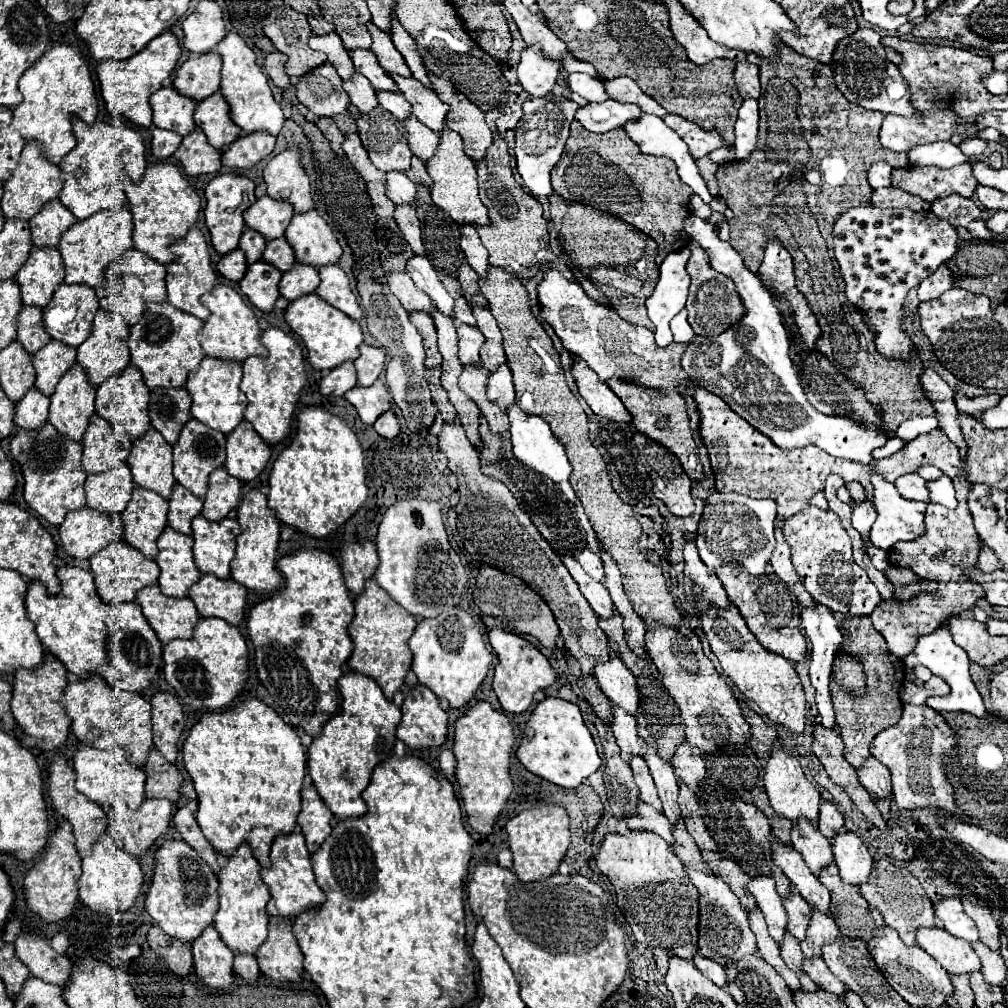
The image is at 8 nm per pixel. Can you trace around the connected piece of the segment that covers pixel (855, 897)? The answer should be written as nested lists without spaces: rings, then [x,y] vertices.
[[[836,864],[826,866],[818,874],[818,880],[830,890],[830,916],[844,936],[868,942],[874,930],[884,926],[880,912],[860,896],[858,888],[842,882]]]

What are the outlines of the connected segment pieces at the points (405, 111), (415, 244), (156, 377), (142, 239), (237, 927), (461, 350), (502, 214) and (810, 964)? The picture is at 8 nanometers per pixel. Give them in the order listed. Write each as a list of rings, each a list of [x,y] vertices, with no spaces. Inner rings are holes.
[[[376,90],[376,98],[378,98],[378,104],[380,104],[384,110],[392,112],[398,120],[404,120],[404,118],[410,116],[410,112],[412,112],[408,100],[406,100],[398,90],[394,90],[394,92]]]
[[[396,206],[394,212],[394,220],[400,228],[400,232],[404,234],[406,242],[410,244],[410,248],[414,250],[414,254],[424,254],[424,246],[422,246],[422,236],[420,236],[420,224],[414,212],[414,206]]]
[[[168,302],[164,304],[148,304],[146,314],[142,320],[130,328],[128,336],[128,348],[132,356],[132,366],[136,366],[142,372],[144,384],[154,388],[182,388],[186,384],[186,378],[190,372],[194,372],[202,358],[202,346],[198,342],[198,334],[202,330],[204,322],[200,318],[194,318],[192,314],[186,314],[178,308],[172,308]]]
[[[172,162],[150,164],[138,184],[134,184],[132,180],[124,182],[124,192],[128,196],[130,212],[134,216],[134,248],[144,252],[148,258],[160,262],[162,266],[172,264],[174,254],[170,252],[170,246],[176,240],[182,240],[198,220],[198,194],[182,176],[178,166]]]
[[[242,844],[232,858],[228,858],[226,866],[222,866],[218,874],[218,894],[220,894],[220,908],[214,918],[214,928],[218,930],[222,942],[234,952],[234,954],[256,954],[256,950],[262,946],[262,942],[268,936],[268,886],[260,878],[260,864],[252,856],[252,850],[248,844]]]
[[[460,324],[458,326],[458,358],[462,364],[474,364],[480,362],[478,350],[484,344],[484,336],[476,326]]]
[[[500,134],[494,136],[492,146],[486,150],[486,156],[476,162],[478,170],[478,188],[480,200],[488,208],[490,224],[478,226],[478,236],[486,250],[490,252],[490,264],[500,266],[516,278],[534,278],[536,272],[544,272],[548,264],[556,260],[554,252],[548,244],[546,220],[542,218],[542,204],[528,194],[520,184],[516,184],[510,168],[510,156],[506,150],[506,142]],[[546,250],[546,262],[536,262],[538,252]]]
[[[820,956],[818,958],[806,958],[802,962],[802,970],[812,978],[814,984],[824,988],[826,992],[832,992],[838,996],[842,996],[846,992],[846,986],[828,970],[828,966],[824,964],[824,960]]]

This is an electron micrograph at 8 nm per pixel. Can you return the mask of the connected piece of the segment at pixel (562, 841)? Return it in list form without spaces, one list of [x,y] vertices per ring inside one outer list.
[[[536,806],[508,820],[508,846],[514,856],[514,872],[522,882],[540,882],[558,872],[570,844],[568,814],[560,806]]]

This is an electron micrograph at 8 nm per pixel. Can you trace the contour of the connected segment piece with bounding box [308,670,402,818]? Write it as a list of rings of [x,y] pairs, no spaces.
[[[346,670],[338,680],[338,690],[344,710],[326,722],[322,734],[312,742],[308,750],[308,774],[318,796],[336,818],[360,818],[366,814],[362,792],[370,784],[374,768],[394,754],[396,726],[402,712],[394,702],[384,698],[372,678],[358,672]]]

